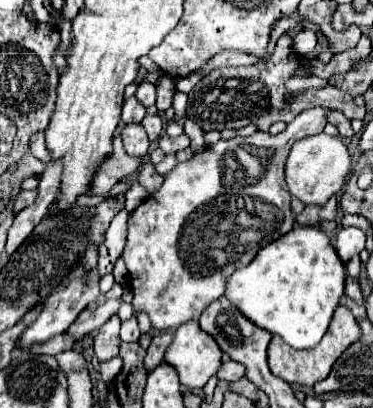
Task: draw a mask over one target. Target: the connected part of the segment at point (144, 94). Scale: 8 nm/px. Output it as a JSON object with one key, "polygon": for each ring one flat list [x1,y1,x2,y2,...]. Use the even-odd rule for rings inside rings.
{"polygon":[[140,82,138,90,136,90,136,98,144,104,144,106,152,106,156,100,156,88,150,82]]}

